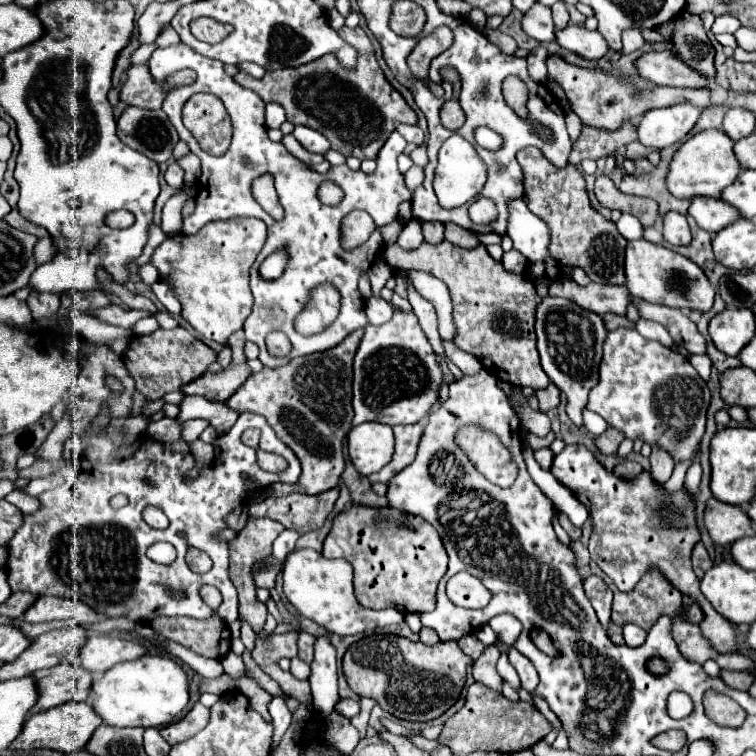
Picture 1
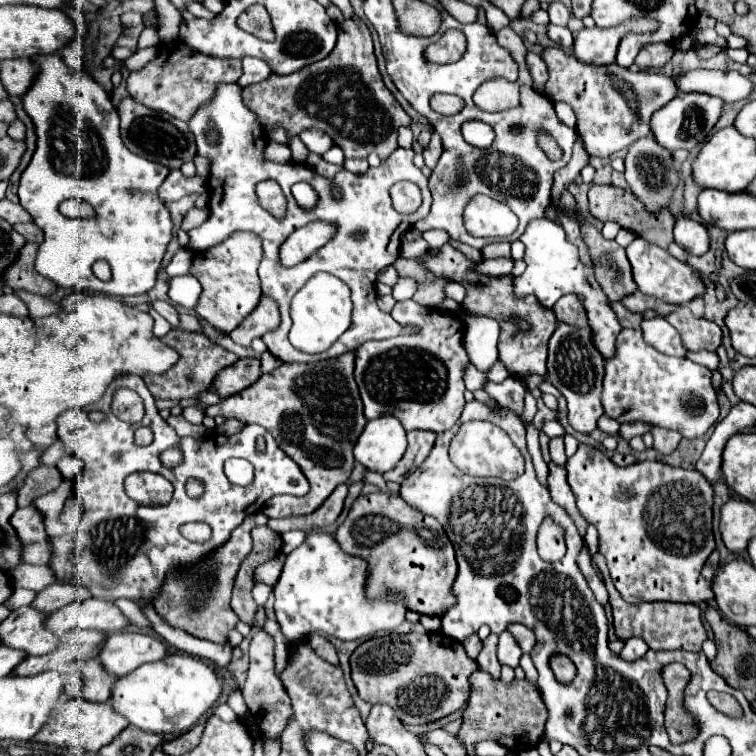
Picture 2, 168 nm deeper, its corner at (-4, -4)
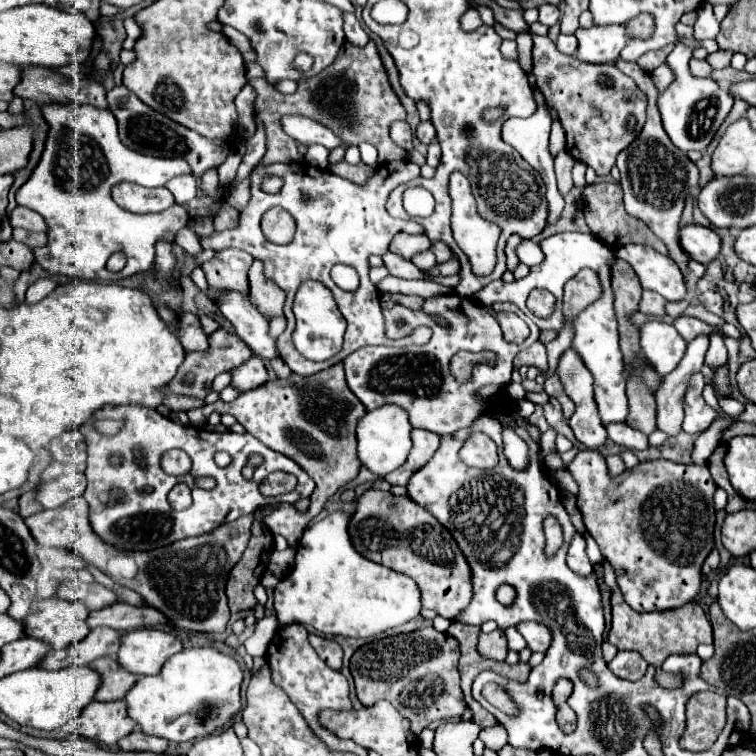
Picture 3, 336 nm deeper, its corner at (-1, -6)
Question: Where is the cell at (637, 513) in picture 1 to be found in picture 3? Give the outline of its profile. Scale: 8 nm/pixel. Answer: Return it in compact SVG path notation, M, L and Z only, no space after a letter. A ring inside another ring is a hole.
M582 450L570 464L568 464L568 472L572 474L572 478L576 480L580 492L578 492L578 508L584 518L584 526L588 530L588 534L598 542L602 556L612 564L612 568L616 570L616 580L618 586L624 594L624 600L630 608L634 608L636 612L652 612L652 610L668 610L668 608L680 608L688 602L692 602L696 598L696 594L700 592L700 584L702 584L702 562L706 560L706 556L710 554L710 550L714 548L714 502L712 502L712 494L716 490L714 480L710 478L708 466L684 466L684 464L676 464L670 460L652 460L652 462L640 462L636 468L632 470L624 470L620 476L610 476L608 474L608 466L604 456L598 450Z

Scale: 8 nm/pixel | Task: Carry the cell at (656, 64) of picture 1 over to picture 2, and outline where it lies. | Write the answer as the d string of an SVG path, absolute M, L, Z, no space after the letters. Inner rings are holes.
M689 70L679 78L681 92L709 92L725 102L743 100L753 92L755 84L739 72L717 72L717 70Z

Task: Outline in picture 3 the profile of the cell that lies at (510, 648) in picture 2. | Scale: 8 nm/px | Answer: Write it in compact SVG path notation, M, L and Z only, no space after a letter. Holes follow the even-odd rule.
M508 628L506 630L506 640L508 640L508 650L520 652L522 648L526 648L526 642L524 642L522 634L516 628Z

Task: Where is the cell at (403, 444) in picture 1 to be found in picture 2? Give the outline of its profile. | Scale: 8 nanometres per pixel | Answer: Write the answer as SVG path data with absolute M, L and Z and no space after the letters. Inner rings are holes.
M411 430L411 432L407 432L407 440L409 440L409 446L407 446L405 456L393 470L383 474L385 480L393 480L393 482L401 484L429 456L431 448L435 446L437 434L427 432L427 430Z

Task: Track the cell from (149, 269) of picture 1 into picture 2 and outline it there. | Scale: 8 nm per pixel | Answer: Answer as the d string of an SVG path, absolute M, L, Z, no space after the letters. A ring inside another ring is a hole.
M181 248L181 250L173 256L171 264L167 266L167 274L169 274L169 276L187 274L189 268L191 268L191 260L193 260L193 252L191 252L189 248Z

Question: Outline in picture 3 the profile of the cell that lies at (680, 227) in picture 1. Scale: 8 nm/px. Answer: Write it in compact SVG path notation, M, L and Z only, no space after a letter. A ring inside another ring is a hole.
M688 224L680 228L680 246L692 260L710 264L720 252L720 238L714 230L706 226Z

